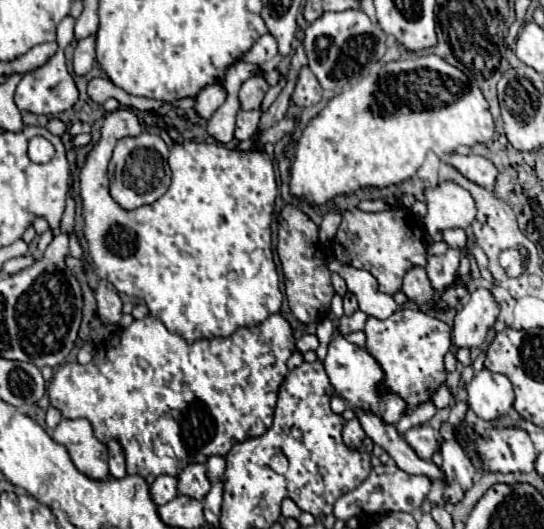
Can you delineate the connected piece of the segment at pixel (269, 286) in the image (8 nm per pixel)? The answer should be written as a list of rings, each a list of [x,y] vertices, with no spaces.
[[[116,109],[112,113],[106,115],[102,131],[100,131],[100,139],[94,143],[94,147],[88,151],[82,167],[80,167],[80,175],[78,175],[78,195],[80,195],[80,203],[82,203],[82,217],[84,217],[84,241],[86,241],[86,251],[88,251],[88,261],[92,265],[92,271],[100,277],[106,279],[108,283],[114,285],[114,289],[118,293],[124,293],[128,297],[138,297],[144,299],[148,311],[152,317],[158,317],[166,329],[170,333],[180,335],[186,343],[194,343],[200,339],[214,339],[214,337],[228,337],[232,335],[236,329],[240,327],[252,327],[252,325],[260,325],[262,321],[266,321],[270,315],[280,311],[282,305],[282,293],[280,293],[280,283],[278,283],[278,273],[274,267],[274,257],[272,257],[272,233],[270,233],[270,221],[272,221],[272,211],[274,211],[274,199],[278,193],[276,187],[276,177],[274,177],[274,165],[270,161],[270,157],[264,151],[256,151],[256,153],[248,153],[248,151],[240,151],[240,149],[228,149],[222,143],[196,143],[196,141],[188,141],[188,143],[172,143],[170,147],[170,157],[168,157],[168,165],[172,169],[172,185],[170,189],[152,205],[144,205],[132,211],[122,209],[108,193],[108,175],[106,175],[106,167],[108,161],[112,157],[112,149],[116,145],[116,141],[120,137],[134,137],[138,135],[138,115],[130,109]]]

